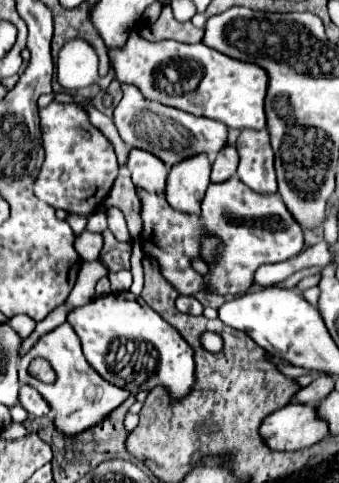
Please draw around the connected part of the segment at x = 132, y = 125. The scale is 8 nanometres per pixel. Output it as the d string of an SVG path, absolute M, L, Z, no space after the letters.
M123 85L123 99L115 107L115 127L121 135L121 139L135 149L145 149L159 157L165 165L173 167L189 157L195 157L197 153L205 153L209 157L215 157L225 145L227 145L227 127L221 121L195 117L189 113L183 113L173 107L165 107L157 101L147 101L143 95L131 87Z

